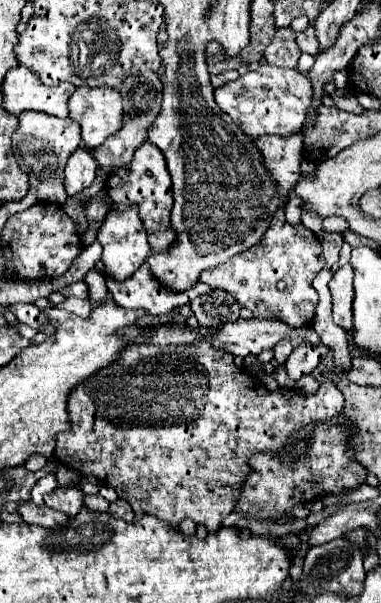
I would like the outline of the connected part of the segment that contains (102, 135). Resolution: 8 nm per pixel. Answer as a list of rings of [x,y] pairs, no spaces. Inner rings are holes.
[[[79,86],[69,98],[69,118],[79,122],[87,150],[101,146],[121,128],[123,106],[119,90],[109,86]]]

